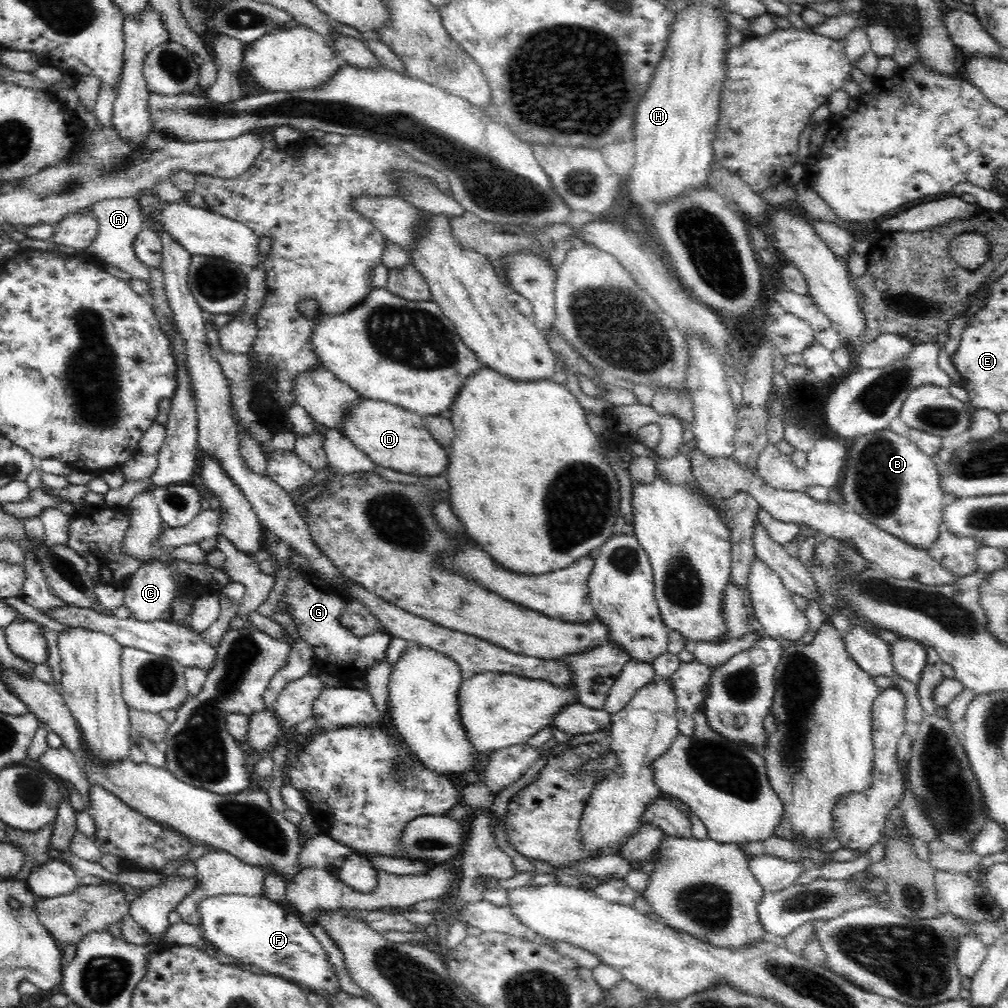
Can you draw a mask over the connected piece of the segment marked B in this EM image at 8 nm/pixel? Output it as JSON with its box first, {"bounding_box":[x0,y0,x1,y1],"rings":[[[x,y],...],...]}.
{"bounding_box":[842,429,946,550],"rings":[[[885,429],[858,438],[845,460],[846,474],[842,496],[846,509],[852,509],[880,530],[924,550],[930,550],[940,534],[946,506],[937,460],[922,452],[912,440]]]}

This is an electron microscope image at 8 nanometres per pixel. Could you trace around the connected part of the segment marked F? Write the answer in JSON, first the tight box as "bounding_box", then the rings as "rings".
{"bounding_box":[199,894,342,1006],"rings":[[[220,894],[199,903],[200,925],[210,950],[226,954],[260,968],[268,975],[277,975],[307,992],[318,994],[325,1006],[328,994],[342,992],[340,978],[328,961],[328,954],[310,931],[302,917],[288,914],[279,904],[266,897],[245,894]]]}

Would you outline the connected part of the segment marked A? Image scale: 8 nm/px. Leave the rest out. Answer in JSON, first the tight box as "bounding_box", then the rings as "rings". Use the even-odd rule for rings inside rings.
{"bounding_box":[86,198,150,286],"rings":[[[106,198],[92,206],[91,211],[98,221],[98,232],[92,244],[87,248],[86,255],[110,266],[116,266],[122,272],[128,272],[131,278],[142,280],[150,286],[150,270],[138,259],[134,251],[134,240],[138,232],[146,227],[140,203],[137,198]]]}

